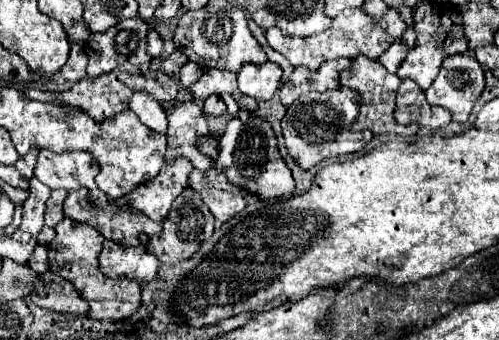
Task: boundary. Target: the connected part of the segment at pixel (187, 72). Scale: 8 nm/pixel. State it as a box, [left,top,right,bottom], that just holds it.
[180,63,201,87]

